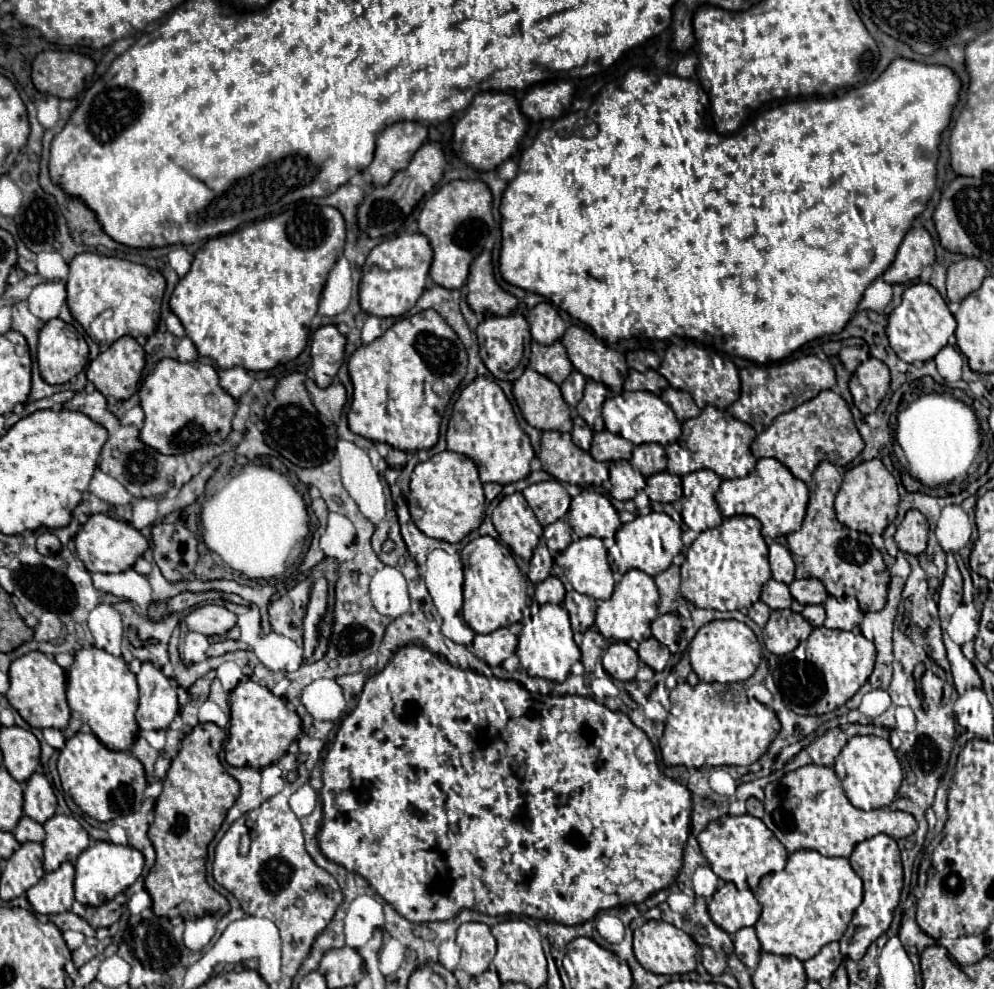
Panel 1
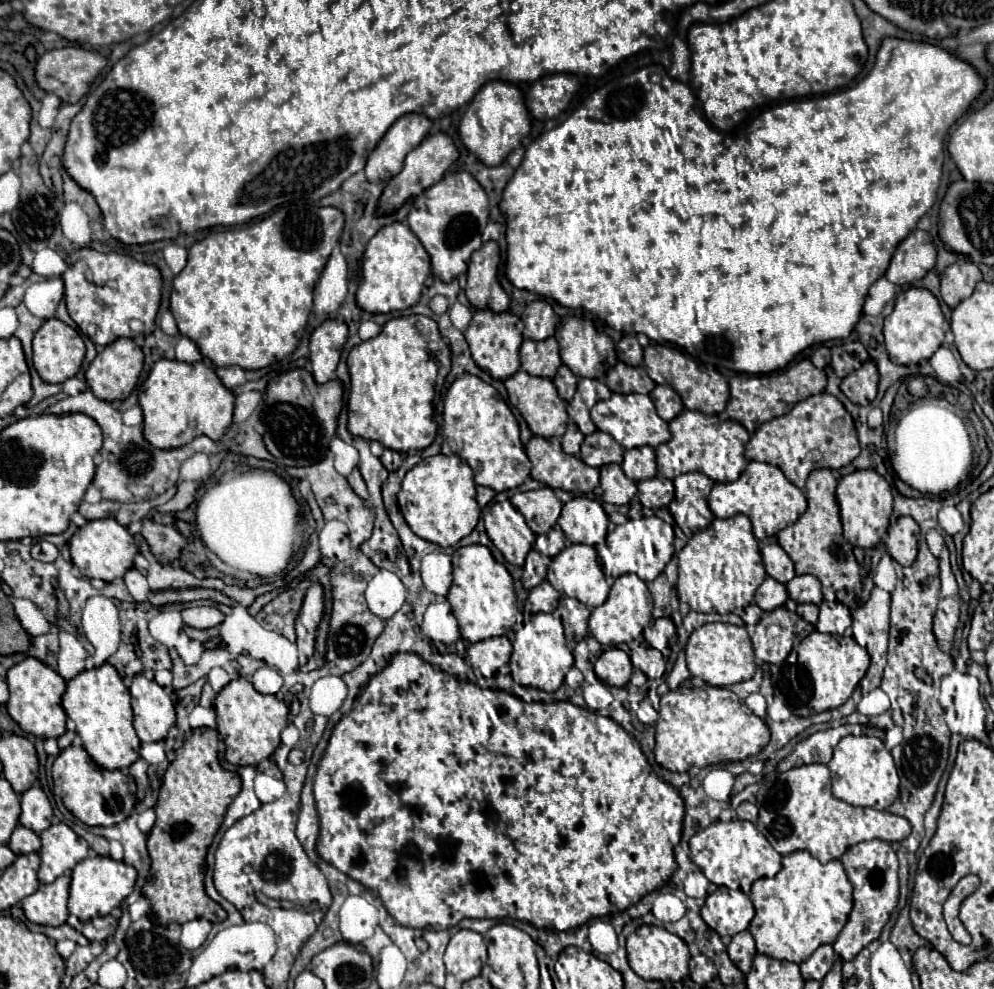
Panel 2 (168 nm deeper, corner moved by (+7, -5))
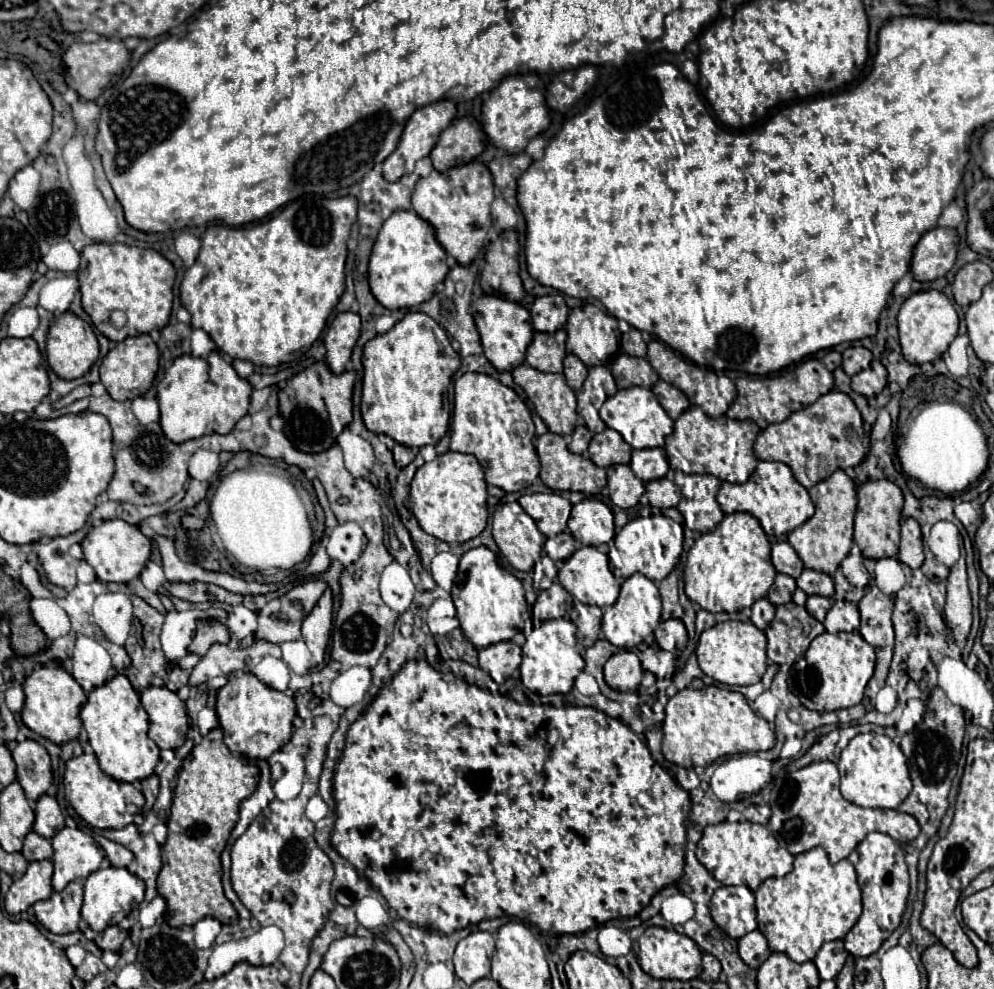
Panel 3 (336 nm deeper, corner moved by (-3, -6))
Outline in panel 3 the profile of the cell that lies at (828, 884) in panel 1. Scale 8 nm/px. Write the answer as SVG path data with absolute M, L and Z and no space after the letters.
M812 848L802 852L794 860L794 870L782 878L768 878L756 890L756 910L758 910L758 930L766 936L772 952L788 954L794 962L808 962L816 956L820 946L830 940L842 940L850 928L856 924L862 912L860 886L856 880L856 870L850 860L840 860L832 864L826 850Z

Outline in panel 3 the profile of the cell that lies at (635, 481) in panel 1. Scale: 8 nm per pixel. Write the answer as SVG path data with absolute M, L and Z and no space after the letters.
M618 464L608 468L608 488L610 500L620 508L632 508L644 494L644 482L634 476L628 464Z

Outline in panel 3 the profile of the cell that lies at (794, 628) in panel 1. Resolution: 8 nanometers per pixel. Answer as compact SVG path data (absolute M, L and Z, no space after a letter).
M794 602L776 608L776 618L766 628L768 658L776 664L792 666L804 656L808 644L824 632L822 622L806 612L804 606Z

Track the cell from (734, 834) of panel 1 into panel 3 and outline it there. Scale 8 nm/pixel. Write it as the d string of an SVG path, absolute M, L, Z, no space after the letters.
M720 822L704 828L704 834L696 848L696 858L708 868L708 872L722 884L744 884L752 892L772 876L784 876L792 870L794 856L782 848L774 834L760 824L752 822Z

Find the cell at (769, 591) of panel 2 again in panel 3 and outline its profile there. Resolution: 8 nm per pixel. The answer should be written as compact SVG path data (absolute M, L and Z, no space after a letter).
M776 574L776 580L774 584L770 586L768 590L768 600L774 604L774 606L780 606L780 604L786 604L792 600L792 594L796 590L796 580L788 574Z

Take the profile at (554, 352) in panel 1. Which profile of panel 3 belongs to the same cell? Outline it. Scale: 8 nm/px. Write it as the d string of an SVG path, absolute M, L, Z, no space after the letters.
M566 330L554 334L534 332L534 338L526 350L526 364L540 372L562 372L562 360L566 356Z

